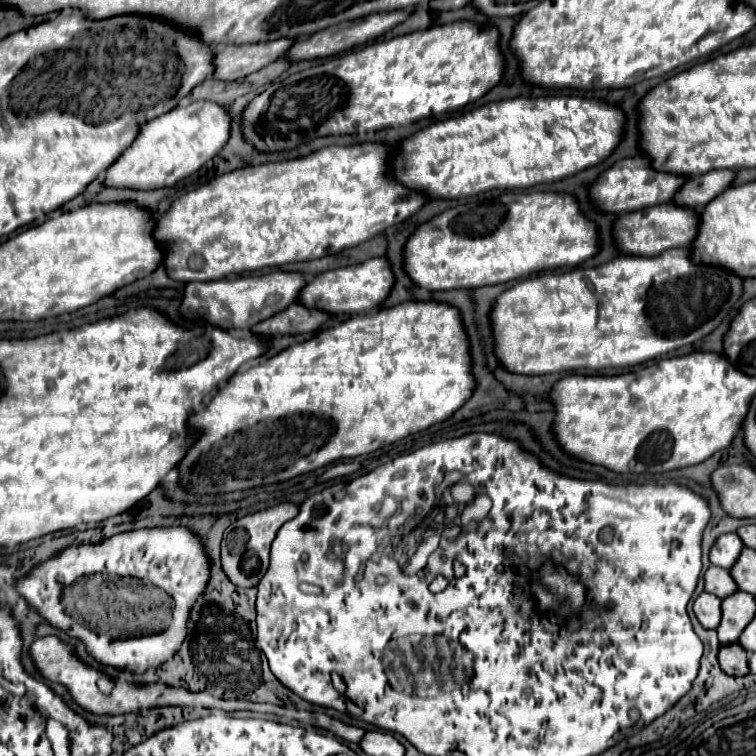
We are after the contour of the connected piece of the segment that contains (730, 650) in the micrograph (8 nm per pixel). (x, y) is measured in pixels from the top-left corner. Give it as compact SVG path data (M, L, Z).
M735 643L735 645L723 645L719 649L719 667L727 673L727 675L747 675L749 673L749 665L747 665L747 651Z

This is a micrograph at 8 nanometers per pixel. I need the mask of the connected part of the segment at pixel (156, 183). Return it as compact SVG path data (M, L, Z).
M213 101L183 103L169 113L147 121L139 127L139 133L131 147L105 171L103 185L115 189L161 189L173 187L181 179L199 171L209 159L213 159L229 139L229 115L223 105Z

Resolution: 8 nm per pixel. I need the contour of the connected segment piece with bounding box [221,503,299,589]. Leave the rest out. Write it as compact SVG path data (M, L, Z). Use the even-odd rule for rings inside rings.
M281 503L281 505L265 509L265 511L249 513L245 517L237 519L231 527L227 527L223 543L221 543L221 567L233 585L239 585L245 589L257 587L257 583L261 581L261 577L265 575L265 571L269 567L269 547L279 531L279 527L283 523L287 523L289 519L293 519L297 515L297 511L299 511L297 505Z

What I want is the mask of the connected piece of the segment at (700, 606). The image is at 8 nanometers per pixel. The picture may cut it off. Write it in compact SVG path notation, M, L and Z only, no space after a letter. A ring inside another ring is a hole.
M701 593L693 603L693 613L705 629L717 629L721 621L721 599L709 593Z

